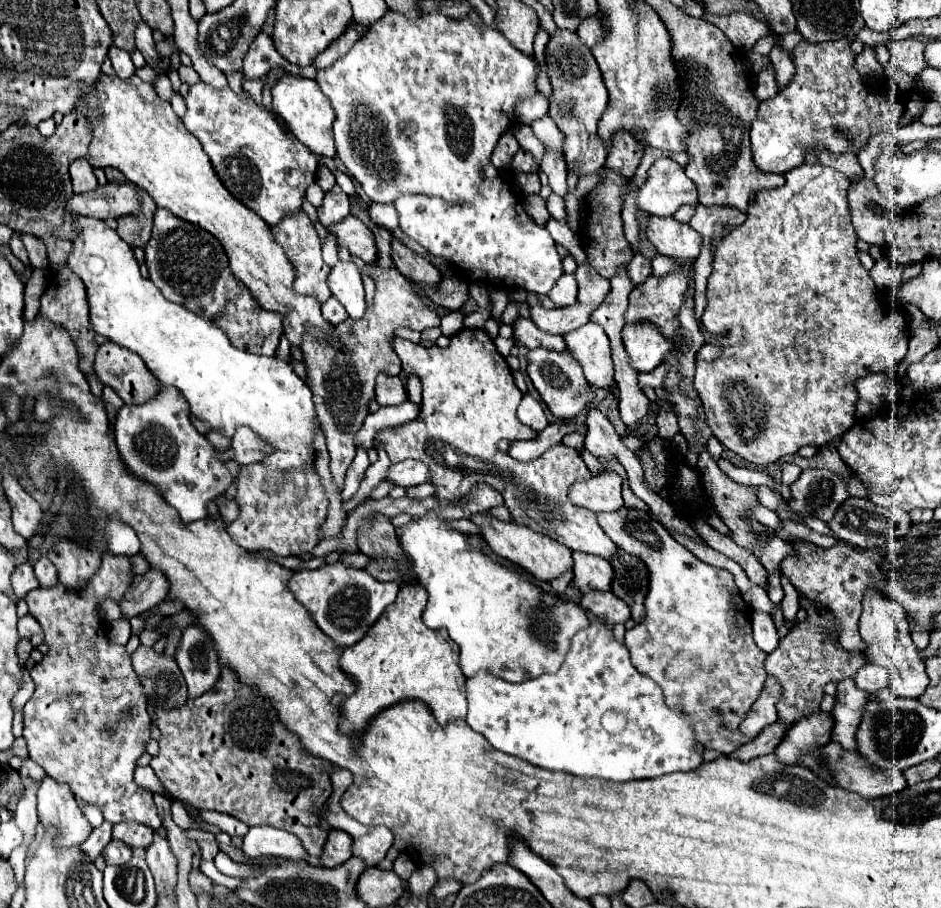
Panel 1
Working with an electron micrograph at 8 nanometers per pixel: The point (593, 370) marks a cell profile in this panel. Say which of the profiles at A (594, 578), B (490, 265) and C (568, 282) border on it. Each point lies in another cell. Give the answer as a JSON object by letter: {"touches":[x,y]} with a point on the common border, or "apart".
{"A":"apart","B":"apart","C":"apart"}

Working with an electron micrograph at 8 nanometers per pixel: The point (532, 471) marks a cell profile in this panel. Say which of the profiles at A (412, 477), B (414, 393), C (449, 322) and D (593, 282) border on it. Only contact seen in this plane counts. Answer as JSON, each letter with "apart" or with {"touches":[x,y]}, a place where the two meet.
{"A":{"touches":[419,461]},"B":{"touches":[419,378]},"C":{"touches":[457,332]},"D":"apart"}

